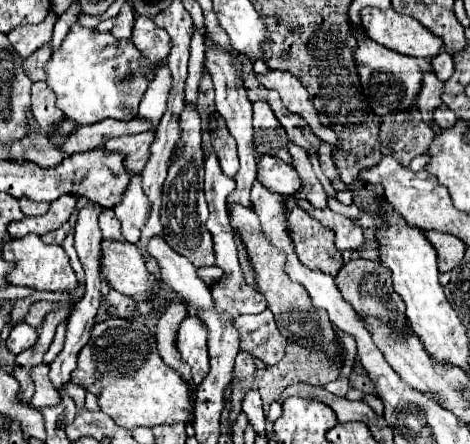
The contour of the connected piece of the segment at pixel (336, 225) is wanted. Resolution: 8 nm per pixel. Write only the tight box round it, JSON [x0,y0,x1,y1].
[296,197,366,251]

